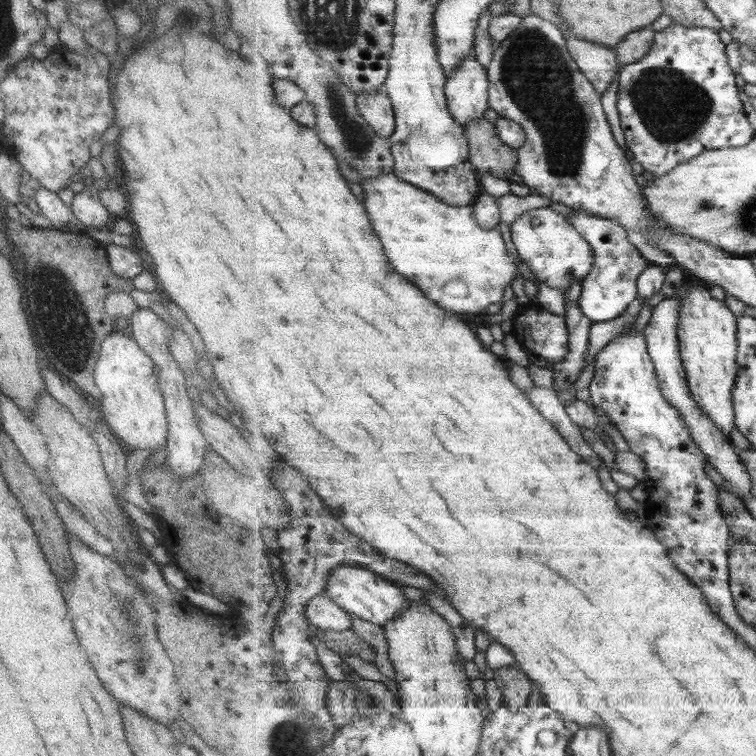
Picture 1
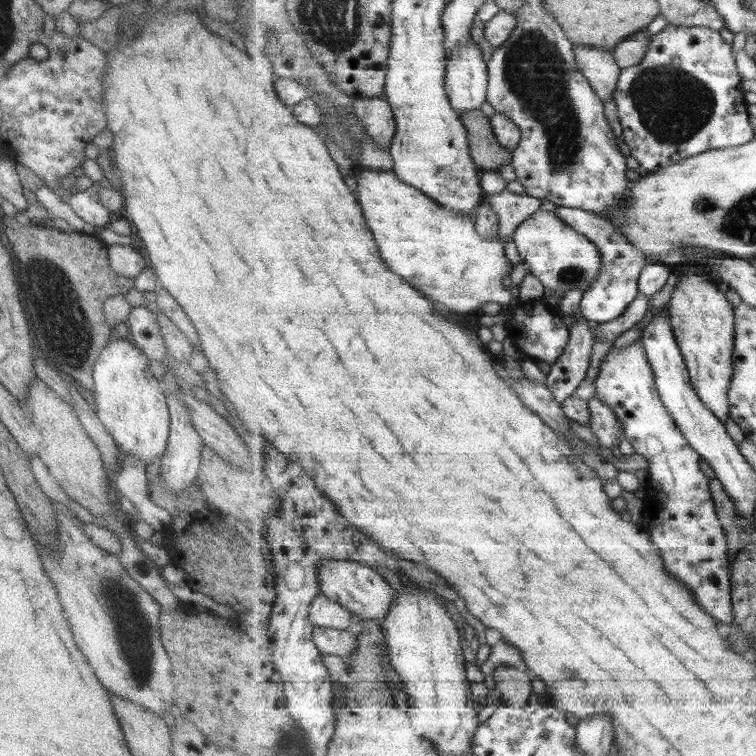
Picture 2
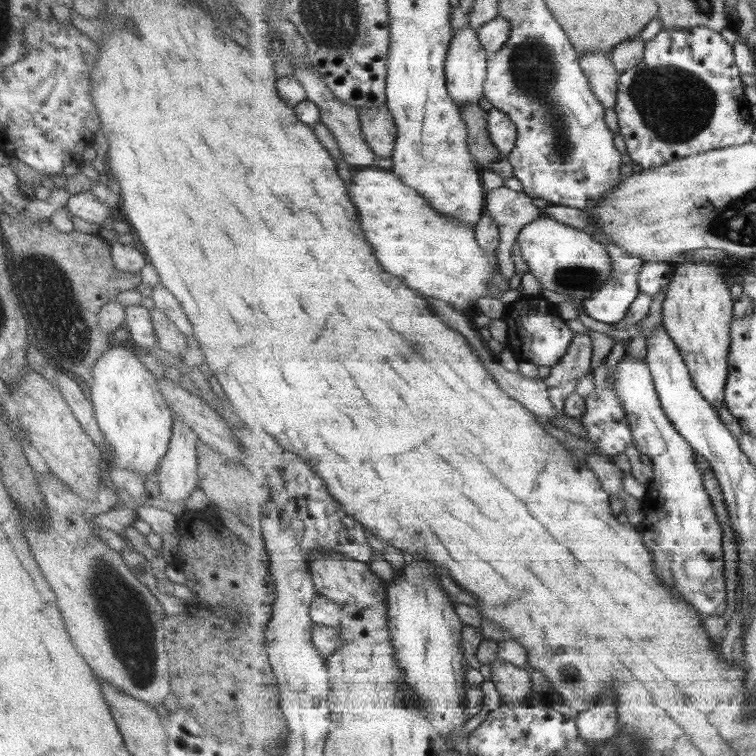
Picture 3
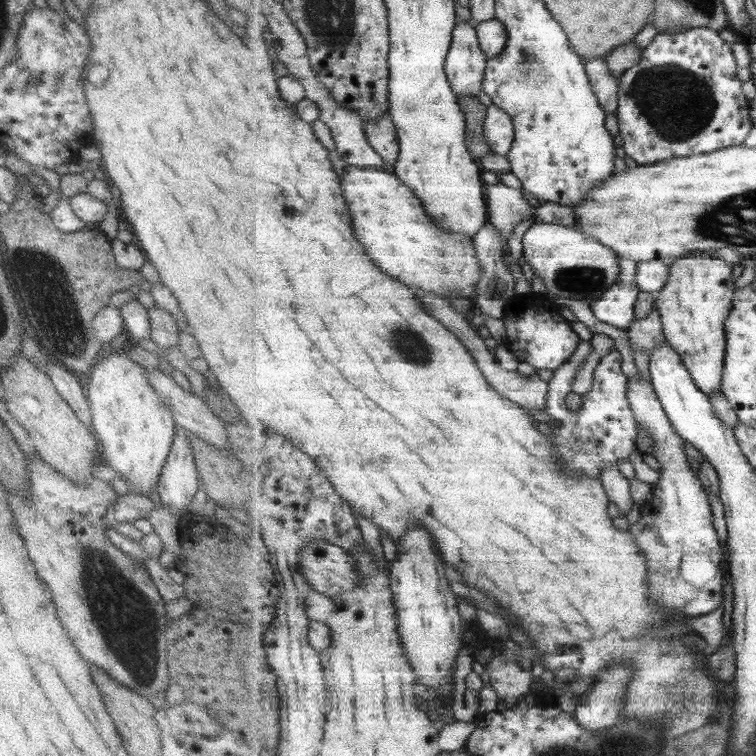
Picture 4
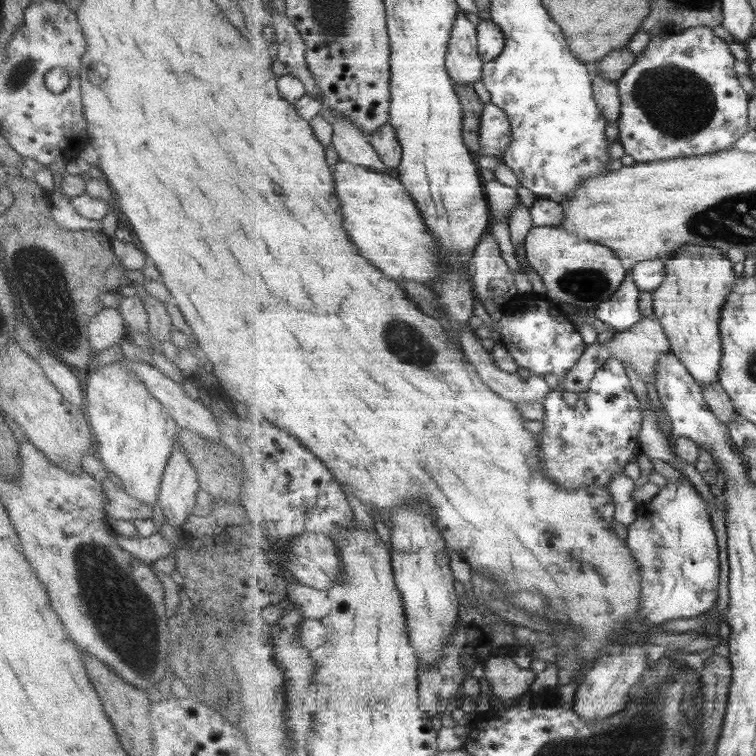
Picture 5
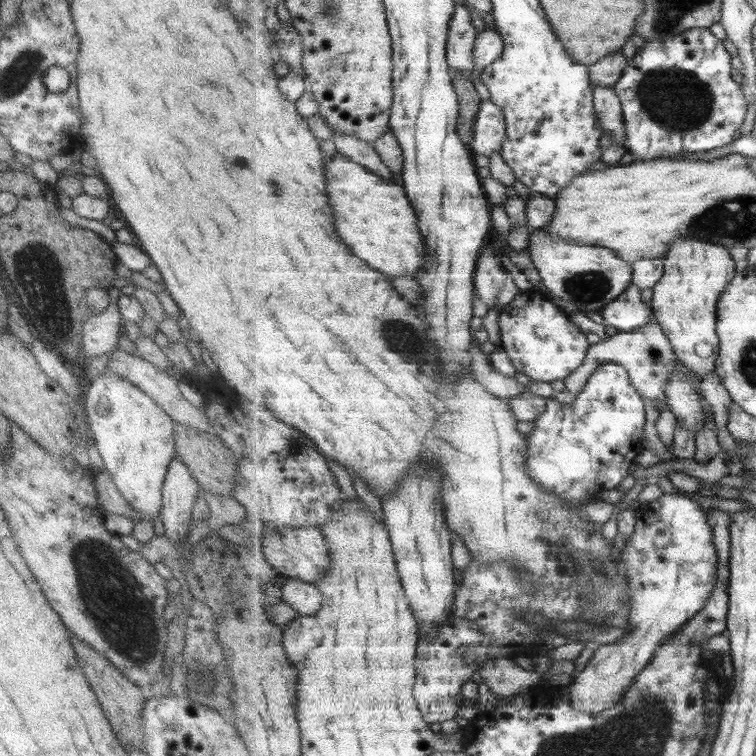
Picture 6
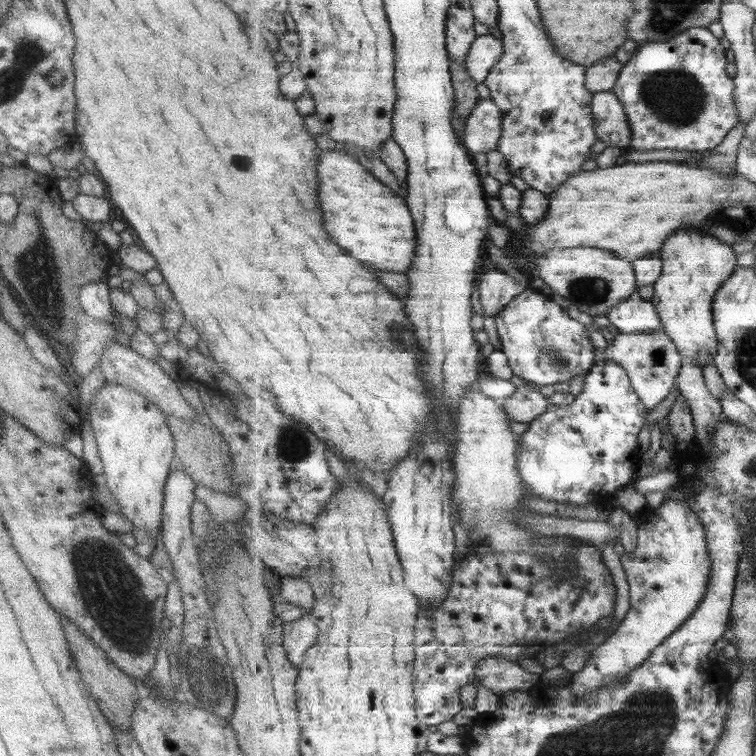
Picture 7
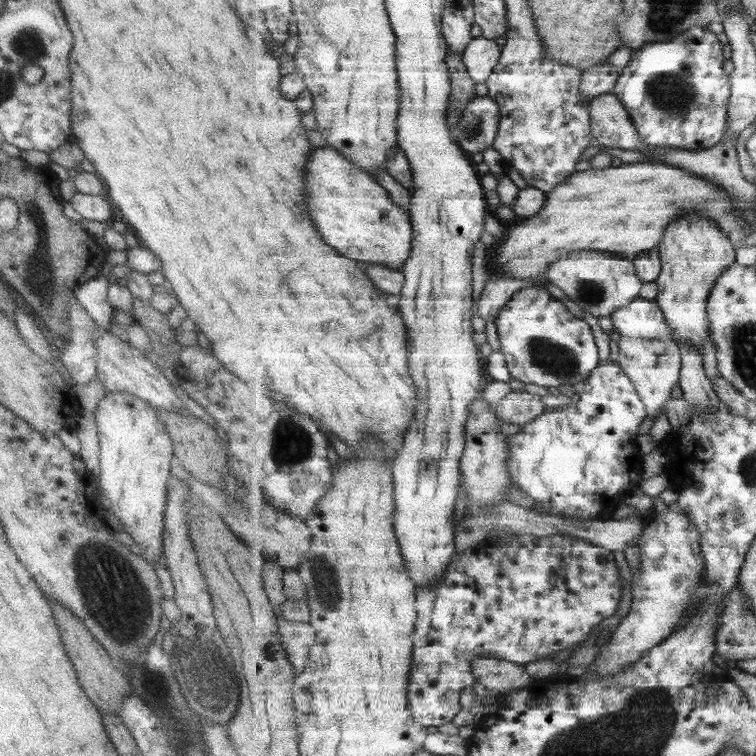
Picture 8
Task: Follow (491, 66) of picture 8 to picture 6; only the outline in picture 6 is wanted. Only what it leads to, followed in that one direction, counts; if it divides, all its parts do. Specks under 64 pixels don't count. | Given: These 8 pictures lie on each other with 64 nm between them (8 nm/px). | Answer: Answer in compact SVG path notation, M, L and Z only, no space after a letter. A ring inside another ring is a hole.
M486 22L483 30L478 33L478 40L475 47L476 68L474 76L481 76L485 67L495 59L501 59L504 53L504 38L502 34L495 29L495 25Z

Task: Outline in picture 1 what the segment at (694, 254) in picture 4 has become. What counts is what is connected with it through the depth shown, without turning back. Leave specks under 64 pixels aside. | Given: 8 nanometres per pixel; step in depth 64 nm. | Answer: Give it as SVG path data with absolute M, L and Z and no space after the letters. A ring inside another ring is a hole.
M701 282L701 285L684 284L681 304L681 321L679 321L679 342L682 346L682 361L687 371L687 383L689 391L698 407L720 428L727 438L731 438L731 432L738 428L736 424L734 391L739 373L739 340L738 318L727 307L724 301L717 301L709 294L709 285Z

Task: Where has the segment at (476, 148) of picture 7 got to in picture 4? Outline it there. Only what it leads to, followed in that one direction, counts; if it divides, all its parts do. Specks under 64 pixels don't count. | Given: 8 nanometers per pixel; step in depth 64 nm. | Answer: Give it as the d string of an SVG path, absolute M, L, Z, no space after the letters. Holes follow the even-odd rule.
M491 104L486 113L485 138L493 154L507 157L516 137L514 121L502 108Z

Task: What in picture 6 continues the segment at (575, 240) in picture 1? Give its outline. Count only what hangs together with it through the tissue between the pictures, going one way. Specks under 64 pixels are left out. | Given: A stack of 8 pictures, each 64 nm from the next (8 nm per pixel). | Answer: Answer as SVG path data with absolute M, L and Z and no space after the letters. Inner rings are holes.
M545 229L530 230L527 249L536 270L544 283L545 291L566 307L582 311L590 316L602 313L605 306L624 293L632 284L632 264L619 258L611 249L587 246L556 237Z

